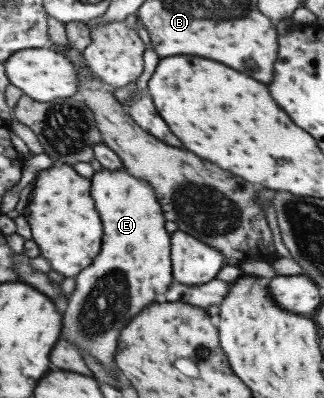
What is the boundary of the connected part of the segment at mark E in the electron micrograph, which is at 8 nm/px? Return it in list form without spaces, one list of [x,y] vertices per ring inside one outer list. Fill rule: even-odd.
[[[101,168],[94,172],[90,179],[90,197],[102,223],[101,251],[89,267],[84,267],[74,277],[75,289],[67,296],[62,313],[61,331],[69,335],[69,341],[61,337],[51,349],[49,361],[57,369],[92,377],[80,356],[80,352],[85,351],[97,357],[96,360],[109,373],[119,375],[113,365],[117,331],[123,329],[145,305],[165,293],[172,279],[169,269],[170,237],[164,228],[164,217],[153,188],[123,169],[109,171]],[[123,285],[127,287],[125,295]]]

